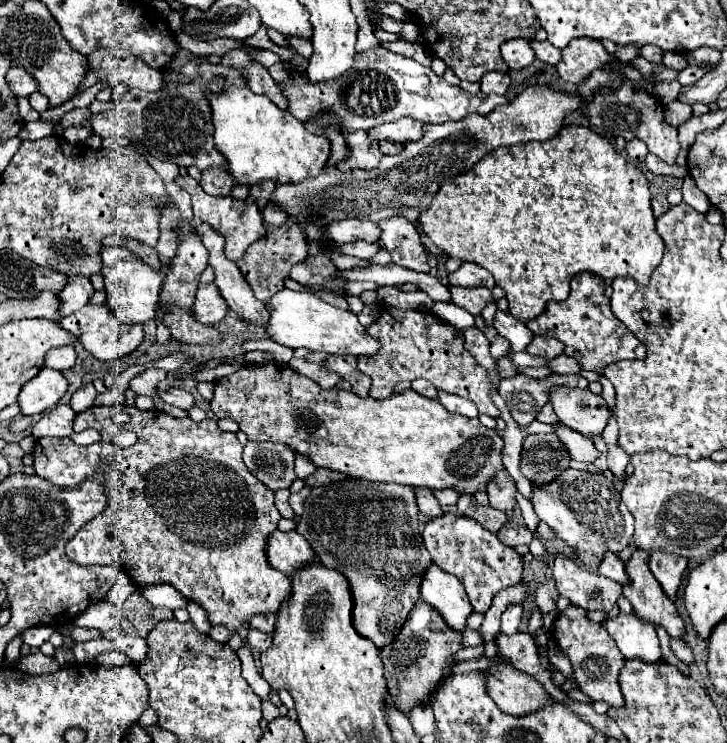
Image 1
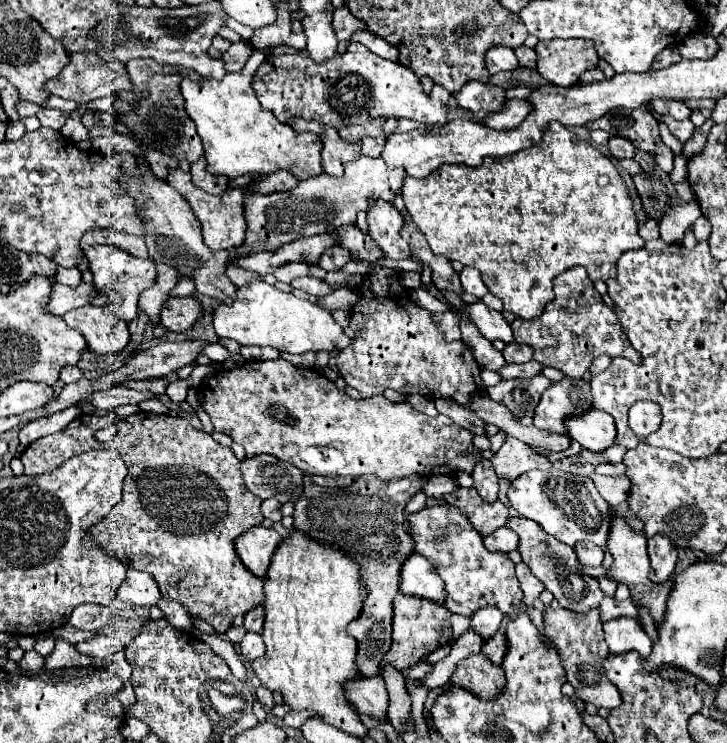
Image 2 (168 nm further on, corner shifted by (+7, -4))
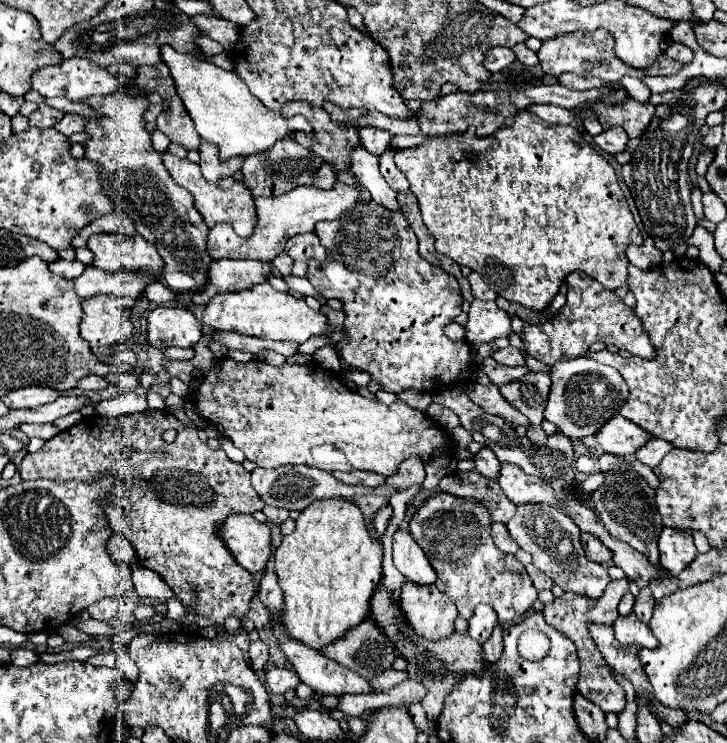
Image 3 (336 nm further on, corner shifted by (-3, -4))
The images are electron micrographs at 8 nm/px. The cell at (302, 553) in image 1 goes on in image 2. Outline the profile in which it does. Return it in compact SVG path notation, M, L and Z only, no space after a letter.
M255 526L243 536L239 536L235 540L235 546L237 546L237 554L241 556L241 562L253 574L265 576L271 564L271 558L281 542L283 542L283 536L279 536L277 530Z

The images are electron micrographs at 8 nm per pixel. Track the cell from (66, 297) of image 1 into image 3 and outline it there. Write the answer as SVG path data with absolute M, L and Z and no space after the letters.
M59 258L59 260L55 260L55 262L49 264L49 270L51 270L53 274L59 274L59 276L67 278L67 280L75 280L77 276L83 274L85 264L81 264L79 260L61 260L61 258Z

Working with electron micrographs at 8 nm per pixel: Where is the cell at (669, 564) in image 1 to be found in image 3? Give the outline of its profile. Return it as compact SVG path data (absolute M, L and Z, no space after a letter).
M663 528L659 536L659 558L661 558L661 566L669 574L677 576L697 558L697 554L699 552L689 532L675 530L675 528Z

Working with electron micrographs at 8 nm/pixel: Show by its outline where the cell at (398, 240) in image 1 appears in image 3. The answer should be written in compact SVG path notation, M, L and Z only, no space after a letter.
M361 144L351 152L349 172L361 182L361 186L367 188L367 192L377 204L385 206L387 210L399 210L397 192L389 188L389 184L379 172L379 158L369 154Z

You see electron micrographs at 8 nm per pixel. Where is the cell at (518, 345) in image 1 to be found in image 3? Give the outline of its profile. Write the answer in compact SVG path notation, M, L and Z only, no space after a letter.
M473 300L469 306L467 320L467 342L493 342L495 338L511 334L511 320L505 310L501 310L495 302Z

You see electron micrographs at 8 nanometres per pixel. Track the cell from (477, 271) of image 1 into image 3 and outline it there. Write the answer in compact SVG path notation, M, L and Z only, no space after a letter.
M471 272L469 276L469 284L471 284L471 292L473 292L473 296L475 298L479 298L479 300L495 300L497 298L497 294L481 280L481 276L479 274L475 274L475 272Z

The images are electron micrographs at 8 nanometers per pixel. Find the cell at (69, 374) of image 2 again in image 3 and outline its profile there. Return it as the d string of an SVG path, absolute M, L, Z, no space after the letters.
M85 376L83 380L79 380L79 384L77 384L77 388L79 390L95 390L95 392L101 392L101 390L105 390L109 386L109 380L105 380L105 378L99 378L99 376Z

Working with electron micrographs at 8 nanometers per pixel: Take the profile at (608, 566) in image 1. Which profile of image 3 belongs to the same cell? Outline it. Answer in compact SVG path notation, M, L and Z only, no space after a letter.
M581 532L581 540L585 544L585 556L591 562L609 562L611 560L611 552L601 544L599 538L591 536L589 532Z

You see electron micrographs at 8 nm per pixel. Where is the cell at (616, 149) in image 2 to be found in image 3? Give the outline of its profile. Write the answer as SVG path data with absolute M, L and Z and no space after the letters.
M613 126L613 128L607 128L603 130L601 134L593 136L593 142L607 154L617 154L617 152L623 152L625 146L627 146L627 134L623 132L623 128L619 126Z

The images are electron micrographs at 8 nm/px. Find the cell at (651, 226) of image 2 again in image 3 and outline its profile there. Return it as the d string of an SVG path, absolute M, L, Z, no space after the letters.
M647 238L641 246L633 246L627 248L627 258L633 266L641 268L641 270L647 270L647 268L655 268L655 266L661 266L661 252L653 246L653 240Z

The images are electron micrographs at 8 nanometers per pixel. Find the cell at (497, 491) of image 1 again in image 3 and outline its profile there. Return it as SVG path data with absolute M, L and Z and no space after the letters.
M481 448L475 456L473 456L473 460L475 460L475 468L483 474L483 476L487 476L487 478L497 478L497 472L499 472L499 460L497 460L497 456L493 454L493 450L491 448Z

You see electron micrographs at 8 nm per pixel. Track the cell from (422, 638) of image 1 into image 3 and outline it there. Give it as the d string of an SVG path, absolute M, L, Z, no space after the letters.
M409 580L403 582L401 608L415 632L427 636L429 640L439 640L455 630L455 604L449 596L439 592L435 584L421 586L411 584Z

